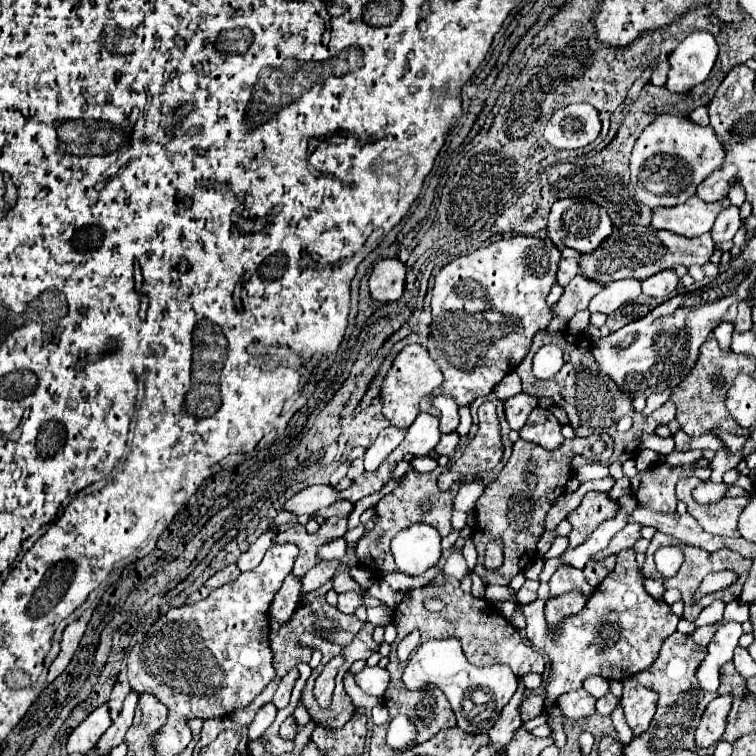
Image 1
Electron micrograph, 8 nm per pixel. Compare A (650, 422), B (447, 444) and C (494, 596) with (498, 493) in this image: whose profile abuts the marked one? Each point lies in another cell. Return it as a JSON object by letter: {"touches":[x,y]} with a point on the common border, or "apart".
{"A":{"touches":[612,439]},"B":"apart","C":{"touches":[498,584]}}

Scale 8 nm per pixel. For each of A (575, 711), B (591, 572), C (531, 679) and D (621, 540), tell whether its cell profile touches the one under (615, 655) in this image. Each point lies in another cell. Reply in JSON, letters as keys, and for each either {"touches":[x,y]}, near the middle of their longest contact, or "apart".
{"A":{"touches":[561,695]},"B":{"touches":[608,574]},"C":{"touches":[545,687]},"D":{"touches":[623,550]}}

